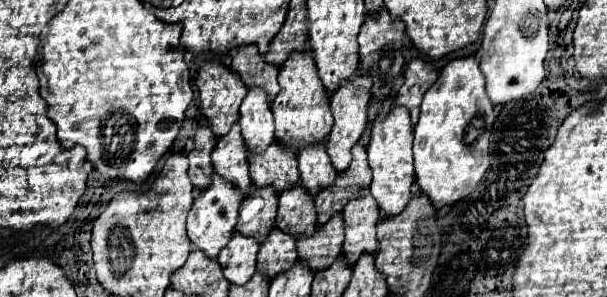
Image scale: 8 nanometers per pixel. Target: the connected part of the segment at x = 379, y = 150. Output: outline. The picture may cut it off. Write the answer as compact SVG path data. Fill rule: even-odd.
M391 105L387 111L381 109L377 113L377 119L371 129L371 141L369 141L369 167L373 169L373 181L371 181L371 195L377 199L379 209L385 215L397 215L405 209L413 195L413 127L411 117L407 109L401 109L401 105Z

